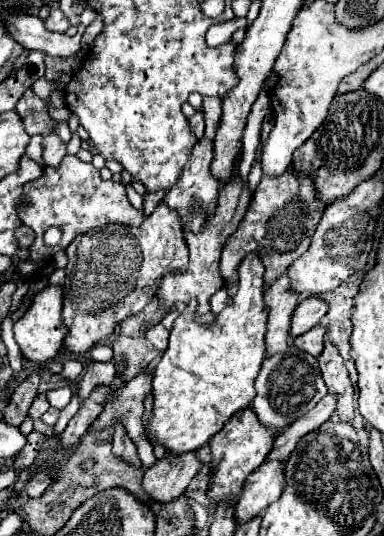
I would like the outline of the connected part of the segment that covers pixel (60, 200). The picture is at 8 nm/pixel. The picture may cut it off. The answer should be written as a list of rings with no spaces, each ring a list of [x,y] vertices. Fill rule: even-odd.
[[[66,155],[58,169],[46,167],[44,175],[38,181],[32,181],[24,187],[24,195],[26,203],[20,205],[20,219],[36,233],[34,245],[30,247],[32,249],[30,259],[36,261],[40,269],[52,259],[54,253],[66,249],[76,235],[82,235],[94,227],[102,227],[108,223],[122,223],[136,227],[144,221],[144,213],[130,205],[122,183],[104,181],[100,177],[100,171],[92,163],[80,161],[76,155]],[[48,227],[62,229],[62,239],[56,247],[48,247],[44,243],[44,233]]]

